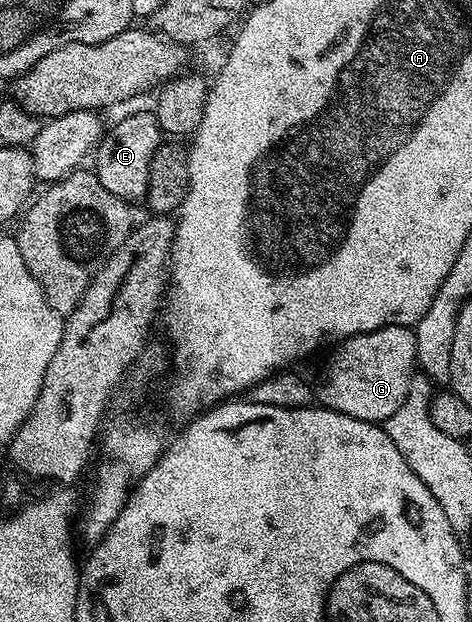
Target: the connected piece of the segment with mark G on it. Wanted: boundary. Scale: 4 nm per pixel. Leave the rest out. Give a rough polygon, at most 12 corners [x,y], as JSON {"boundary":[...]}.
{"boundary":[[403,324],[347,337],[314,390],[319,405],[385,423],[418,356]]}

